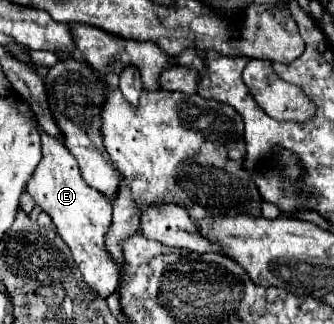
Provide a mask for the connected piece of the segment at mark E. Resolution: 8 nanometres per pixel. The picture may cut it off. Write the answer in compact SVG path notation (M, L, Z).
M42 131L40 135L44 153L42 161L34 171L34 177L28 181L26 191L36 201L36 205L40 205L42 211L46 211L52 217L60 237L70 247L84 281L102 299L106 299L116 291L116 273L118 273L118 265L114 265L114 259L110 257L110 253L106 253L106 233L110 229L112 203L106 197L102 197L102 193L98 193L96 189L90 189L86 181L82 181L82 171L78 169L78 163L58 139Z

